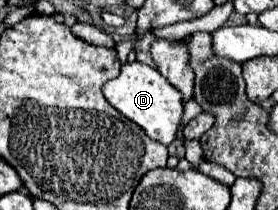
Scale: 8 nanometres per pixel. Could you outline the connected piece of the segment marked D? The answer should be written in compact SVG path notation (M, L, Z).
M141 62L125 64L121 68L121 74L103 86L103 94L107 102L115 106L125 118L141 126L151 140L161 142L165 146L175 140L183 120L183 94L175 90L169 80L163 78L155 68Z

